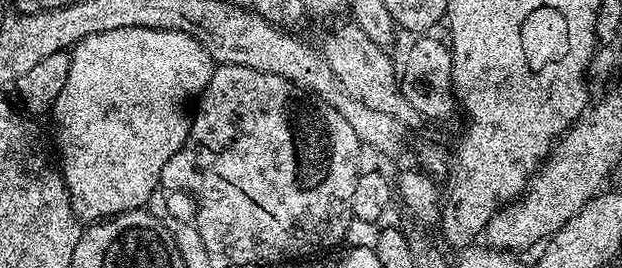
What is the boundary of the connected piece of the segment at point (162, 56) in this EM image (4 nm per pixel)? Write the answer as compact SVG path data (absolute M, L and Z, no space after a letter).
M126 28L125 30L105 30L105 34L89 34L75 47L70 49L71 65L69 66L69 78L65 78L65 86L61 86L61 94L57 94L53 117L55 116L55 140L59 143L59 156L63 159L61 171L63 181L67 187L67 193L71 196L71 205L75 216L81 222L94 222L108 220L110 216L116 216L122 212L130 212L133 208L143 208L147 200L160 187L159 179L161 170L165 170L165 162L181 150L181 146L187 137L189 127L189 108L187 112L187 99L198 97L203 88L209 82L209 78L215 73L216 63L211 55L189 34L170 32L169 30L149 30L148 28Z

